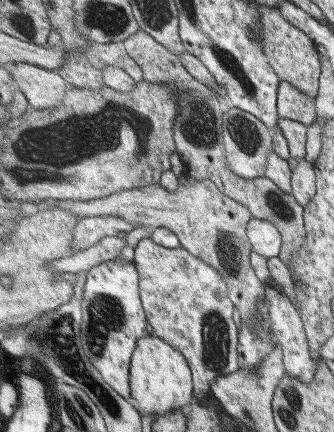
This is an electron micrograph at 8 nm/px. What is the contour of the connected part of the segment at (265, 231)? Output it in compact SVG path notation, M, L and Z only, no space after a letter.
M253 217L248 227L249 243L257 254L266 258L279 257L283 246L283 237L274 223Z

